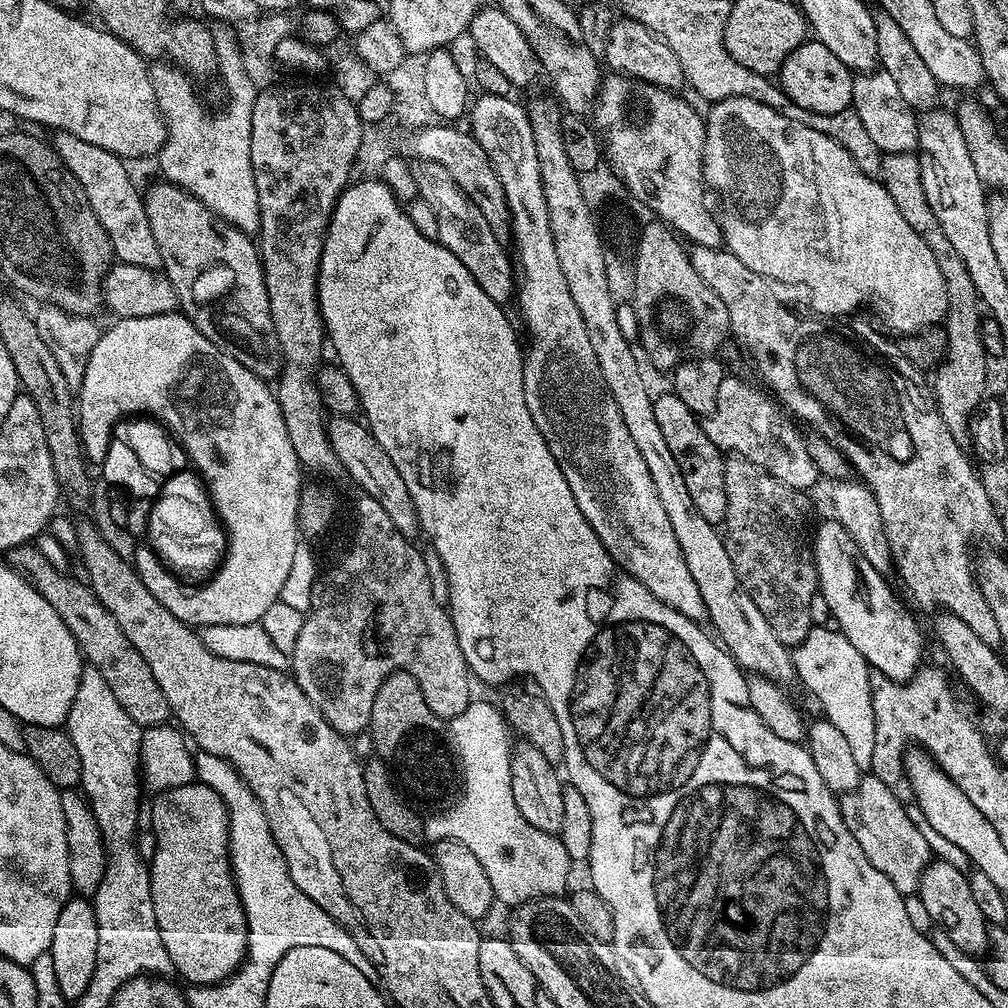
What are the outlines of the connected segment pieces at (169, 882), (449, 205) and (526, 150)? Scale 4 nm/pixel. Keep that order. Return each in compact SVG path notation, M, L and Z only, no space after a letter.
M197 783L195 788L196 792L171 788L155 797L152 836L156 839L156 849L152 860L150 856L148 877L150 898L154 900L154 922L158 922L162 946L166 946L166 954L170 954L172 972L189 980L189 985L199 986L220 984L238 971L248 951L248 927L228 862L228 811L212 788L202 783Z
M428 164L421 168L424 169L415 173L417 190L419 199L424 200L434 214L437 222L436 239L443 248L454 254L454 258L458 258L458 262L462 262L462 266L466 266L466 270L470 270L474 282L478 282L478 286L490 294L494 303L507 305L511 292L512 295L514 292L514 266L506 248L504 253L500 245L503 244L501 239L488 225L486 218L482 218L482 210L474 206L472 199L442 170L442 166Z
M480 94L477 97L470 104L470 131L478 146L482 146L486 152L486 158L490 158L498 174L498 182L502 184L510 221L511 251L518 269L520 312L528 327L528 342L526 338L524 352L526 410L530 410L530 418L534 418L538 434L542 434L550 454L554 454L554 462L558 462L558 470L562 470L566 486L570 486L570 494L574 494L578 510L582 510L586 522L590 522L594 534L598 534L602 546L610 558L614 558L620 570L638 578L638 582L642 582L642 586L646 586L654 598L666 602L666 606L678 610L678 614L686 614L686 618L697 622L707 621L706 602L702 602L702 594L690 575L690 569L686 567L682 550L678 550L678 538L674 538L670 518L666 518L666 510L654 490L650 469L642 459L638 446L634 446L634 438L630 438L626 422L622 422L618 402L614 402L614 394L610 394L606 378L602 378L602 370L598 370L598 358L590 347L590 334L586 334L586 322L582 322L582 314L578 314L578 306L574 303L574 298L570 298L570 290L566 287L562 266L558 266L554 234L550 234L550 212L546 210L546 194L542 190L542 174L538 170L538 154L534 150L528 109L512 96Z

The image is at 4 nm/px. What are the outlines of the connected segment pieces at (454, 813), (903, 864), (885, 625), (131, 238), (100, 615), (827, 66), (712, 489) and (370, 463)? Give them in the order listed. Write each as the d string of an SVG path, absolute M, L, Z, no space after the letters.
M473 698L462 714L447 721L446 732L458 761L462 791L455 803L433 811L425 819L425 837L432 842L462 842L462 846L482 862L482 870L486 870L486 878L490 878L493 897L499 903L501 900L507 906L515 906L527 900L543 900L545 896L563 897L569 891L568 871L574 868L574 861L553 833L530 826L514 802L510 782L514 740L499 707Z
M865 775L853 792L839 797L838 803L850 834L854 834L858 846L862 846L862 854L870 858L870 866L882 870L903 896L919 893L920 873L928 867L934 853L924 837L925 829L912 821L891 786L876 776Z
M827 518L811 537L812 560L816 563L819 595L828 604L830 616L838 620L840 633L862 654L869 669L886 674L891 680L912 679L921 667L924 638L908 608L892 593L885 577L866 558L858 555L854 538L846 534L846 526Z
M56 132L53 137L50 147L64 164L64 169L78 182L84 201L110 240L113 257L119 263L135 268L159 269L158 242L154 242L154 234L146 218L141 189L136 189L128 173L129 165L119 156L102 150L102 146L90 146L90 142L82 142L82 138L74 138L74 134L69 132Z
M39 547L14 548L11 549L10 556L12 556L10 563L16 569L16 573L26 582L30 582L34 590L38 590L38 594L42 594L42 598L46 598L46 602L54 606L58 618L66 622L66 630L70 630L70 634L76 640L81 657L91 667L96 668L98 674L102 674L102 678L106 678L114 698L118 698L118 702L122 705L122 710L126 710L126 714L130 714L130 718L134 718L134 722L139 724L141 729L169 723L168 703L150 666L146 666L142 654L138 654L130 638L122 634L122 626L114 622L110 610L106 610L102 602L98 602L91 587L87 583L79 584L78 581L64 576L68 574L46 562L46 558L42 558Z
M809 38L799 44L782 62L778 83L793 104L802 106L802 110L825 116L851 108L853 75L852 69L838 62L838 58L830 54L830 50L826 50L826 46L822 46L820 40Z
M665 390L661 396L657 395L653 399L654 419L662 429L662 435L670 446L670 451L674 453L674 458L682 470L682 479L686 482L690 498L694 502L694 507L706 522L720 526L726 518L726 474L724 473L725 453L720 451L714 442L706 434L701 417L682 402L676 393Z
M332 416L326 424L330 446L338 458L343 475L349 476L360 487L359 491L365 496L374 498L382 510L386 510L390 522L401 535L412 538L420 532L420 519L414 510L414 504L406 490L406 484L402 482L402 476L390 462L390 456L382 446L378 446L378 438L359 419L350 416Z

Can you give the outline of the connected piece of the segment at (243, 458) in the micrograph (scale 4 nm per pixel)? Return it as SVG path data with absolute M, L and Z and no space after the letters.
M179 311L143 316L142 318L117 319L115 323L116 325L113 328L105 327L101 331L98 342L92 347L86 372L78 389L78 431L80 445L84 447L85 460L92 466L103 465L108 442L112 435L112 427L118 421L131 417L133 414L147 414L149 417L159 420L183 446L191 467L203 480L204 487L208 489L208 497L212 500L212 507L216 509L216 515L219 516L221 524L224 525L224 531L228 537L228 551L225 552L219 568L216 569L211 579L199 586L193 586L191 583L181 582L177 579L165 567L160 557L148 546L137 547L130 556L138 578L142 578L142 586L146 586L146 590L150 590L150 594L154 594L154 598L158 598L158 602L162 602L162 606L166 606L166 610L170 610L170 614L174 614L174 618L178 618L183 624L199 626L200 628L205 628L211 624L259 624L262 614L266 614L266 610L270 610L270 606L274 606L274 602L280 598L282 585L286 582L286 574L290 572L290 565L294 562L294 550L298 543L298 515L302 491L302 483L300 484L302 465L298 454L294 454L294 446L290 446L290 434L286 434L286 422L282 422L282 410L276 401L275 391L265 381L259 380L250 370L246 370L246 366L242 366L238 362L234 362L234 358L222 354L191 324L188 317Z

